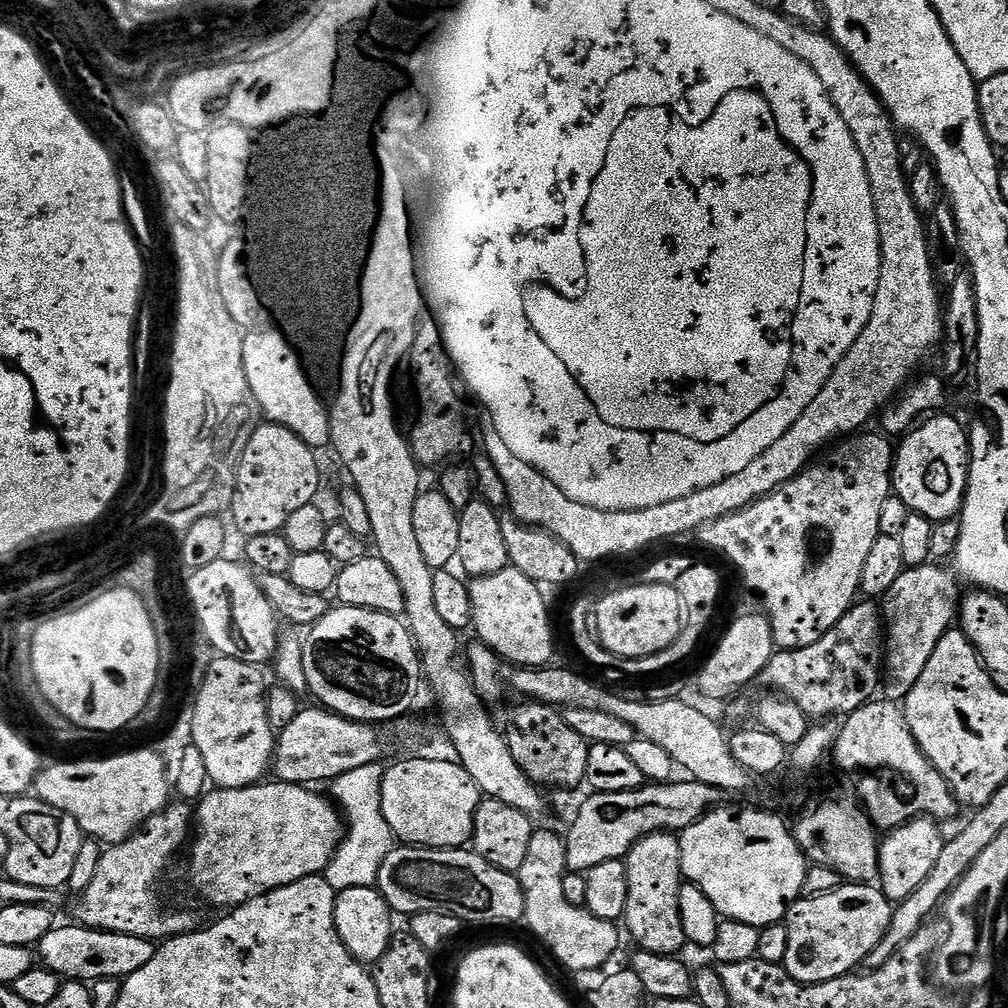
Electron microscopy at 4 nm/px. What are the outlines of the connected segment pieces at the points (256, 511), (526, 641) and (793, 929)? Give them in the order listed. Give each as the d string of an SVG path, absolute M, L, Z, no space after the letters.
M261 422L252 432L252 437L245 442L240 452L240 465L236 467L236 489L230 509L231 523L241 532L241 537L270 534L283 529L284 524L302 506L313 503L320 492L320 464L316 461L317 453L309 444L302 442L298 434L291 432L285 425Z
M507 566L493 576L476 578L468 584L470 602L472 603L472 628L477 632L479 643L491 648L497 656L509 665L525 668L542 668L549 663L552 656L552 624L548 621L548 608L544 605L541 585L534 583L526 574L516 568Z
M855 882L841 883L833 892L821 896L808 896L797 900L786 920L790 943L786 945L783 965L790 978L794 978L800 984L821 984L839 976L855 973L863 965L866 954L870 954L870 950L878 946L882 934L886 934L893 907L893 901L887 900L879 887Z

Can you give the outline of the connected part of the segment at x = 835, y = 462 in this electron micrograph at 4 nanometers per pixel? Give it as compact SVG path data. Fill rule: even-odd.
M856 434L848 438L853 438L853 440L838 445L821 464L816 462L801 470L797 476L792 477L792 480L783 484L781 488L775 488L768 495L753 499L746 507L730 513L729 516L711 520L703 528L699 529L698 537L700 536L701 542L706 547L721 552L740 571L740 576L744 579L745 590L760 603L759 611L768 617L772 633L776 639L777 649L805 648L814 642L818 642L818 638L825 636L848 613L848 609L852 607L858 593L861 591L860 579L862 578L866 558L869 557L870 548L874 546L875 540L880 536L878 517L882 515L882 506L886 502L886 498L893 495L892 465L894 463L894 444L889 437L883 434L875 434L876 436L860 435L864 434Z

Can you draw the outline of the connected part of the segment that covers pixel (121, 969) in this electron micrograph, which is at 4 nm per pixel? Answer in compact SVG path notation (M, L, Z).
M71 922L65 928L54 926L46 938L38 945L38 960L56 976L65 981L79 980L95 982L98 980L124 981L134 970L142 970L150 958L154 958L157 945L146 938L134 938L130 934L103 932L97 928L85 928Z

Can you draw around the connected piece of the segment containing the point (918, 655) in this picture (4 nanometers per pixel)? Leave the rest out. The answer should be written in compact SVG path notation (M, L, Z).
M926 563L921 568L907 569L882 597L882 624L886 629L887 648L882 656L882 696L885 700L902 702L907 698L910 690L914 690L914 682L922 678L922 670L926 670L926 662L930 662L934 646L938 646L940 639L949 632L957 619L962 592L956 589L955 582L948 580L947 574L940 568L943 567Z

